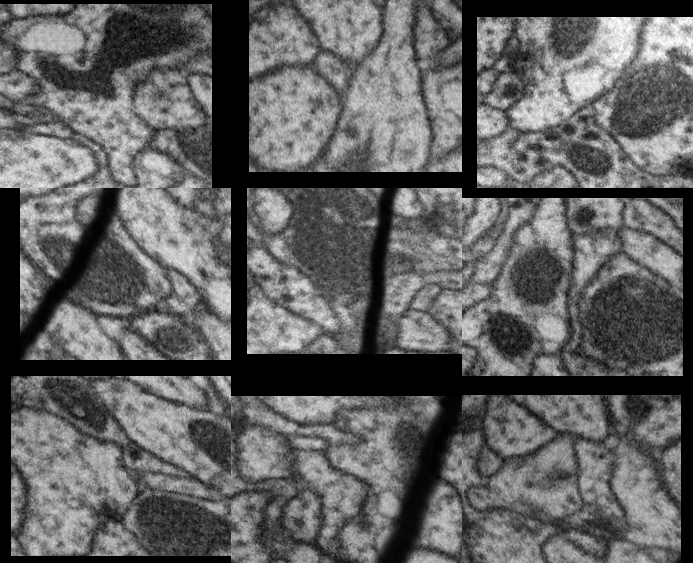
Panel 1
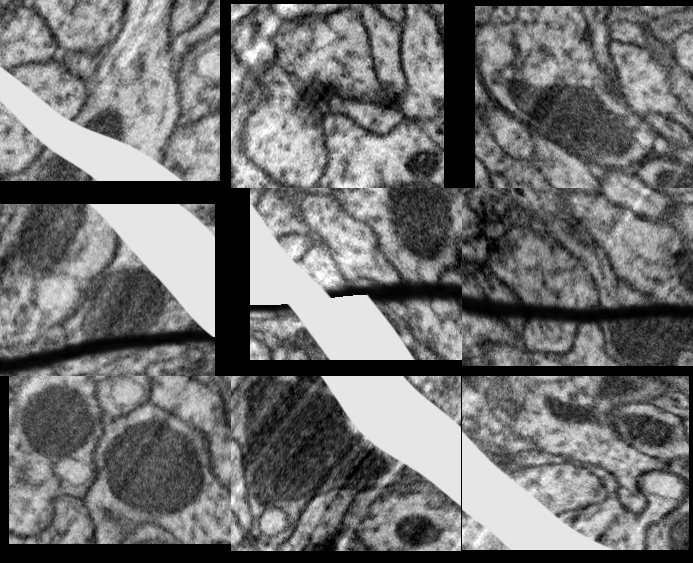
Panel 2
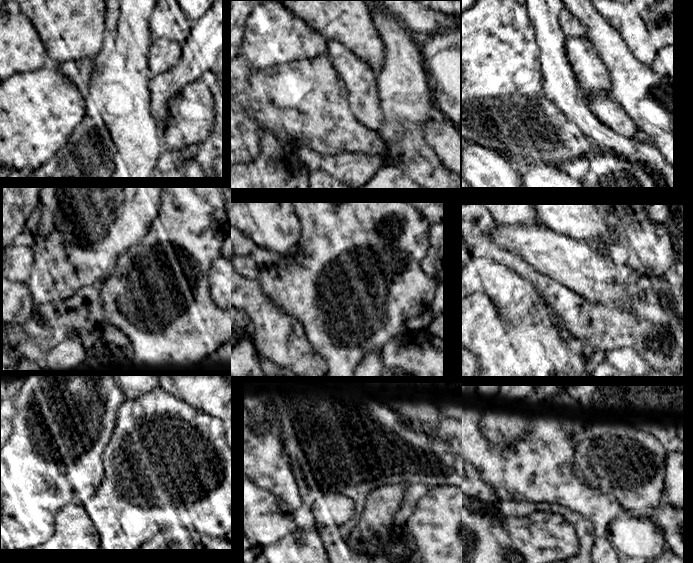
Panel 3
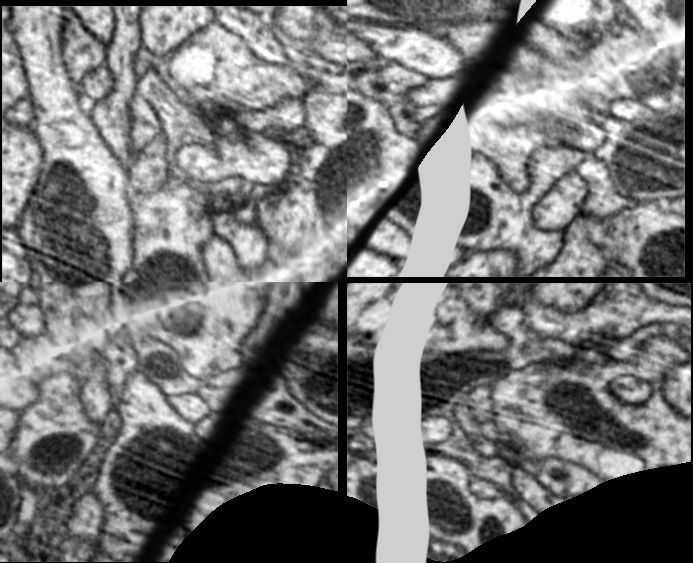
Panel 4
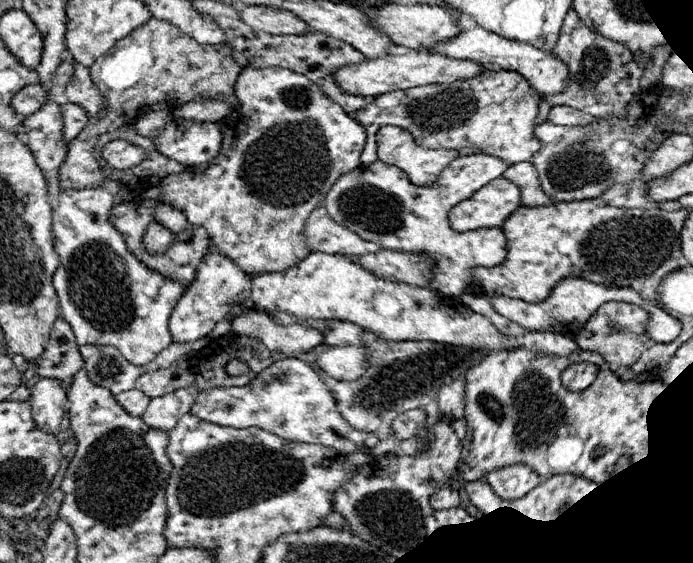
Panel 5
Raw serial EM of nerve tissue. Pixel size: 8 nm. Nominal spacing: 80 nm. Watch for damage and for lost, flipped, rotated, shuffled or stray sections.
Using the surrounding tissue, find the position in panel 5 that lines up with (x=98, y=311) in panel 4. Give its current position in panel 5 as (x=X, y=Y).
(x=48, y=321)

